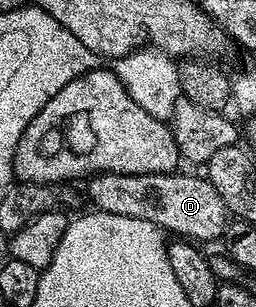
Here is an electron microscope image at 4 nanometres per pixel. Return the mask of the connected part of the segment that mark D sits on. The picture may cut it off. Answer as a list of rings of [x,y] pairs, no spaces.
[[[104,171],[93,176],[85,186],[91,201],[95,203],[93,206],[99,211],[107,211],[112,217],[140,217],[140,221],[152,221],[152,225],[161,227],[163,232],[171,236],[174,234],[174,237],[197,241],[199,244],[209,239],[221,240],[226,233],[228,212],[224,201],[220,199],[220,193],[216,193],[210,180],[201,174],[182,174],[165,175],[158,172],[129,175]]]

